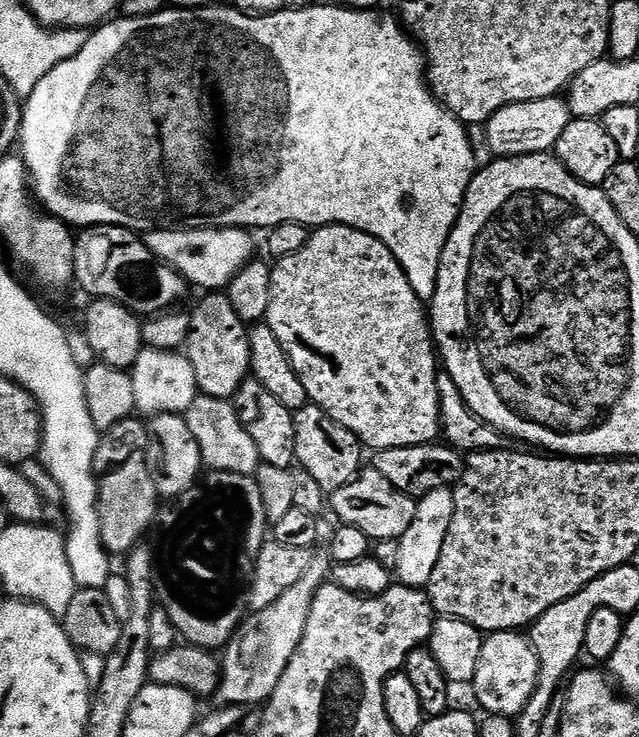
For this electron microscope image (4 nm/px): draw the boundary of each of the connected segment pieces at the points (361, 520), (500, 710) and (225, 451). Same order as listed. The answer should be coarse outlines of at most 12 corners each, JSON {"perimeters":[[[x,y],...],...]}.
{"perimeters":[[[364,470],[331,493],[340,524],[399,540],[416,500]],[[519,631],[484,636],[471,691],[493,716],[526,706],[538,654]],[[200,394],[186,419],[205,469],[255,477],[262,463],[235,403]]]}

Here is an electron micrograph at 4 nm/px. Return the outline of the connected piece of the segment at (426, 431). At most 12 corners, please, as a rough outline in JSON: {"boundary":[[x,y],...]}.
{"boundary":[[326,224],[272,264],[266,322],[365,449],[441,435],[425,301]]}

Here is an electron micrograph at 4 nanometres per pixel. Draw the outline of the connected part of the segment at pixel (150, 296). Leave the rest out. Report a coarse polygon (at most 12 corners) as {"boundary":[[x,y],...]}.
{"boundary":[[129,228],[76,236],[75,283],[141,318],[188,281]]}

